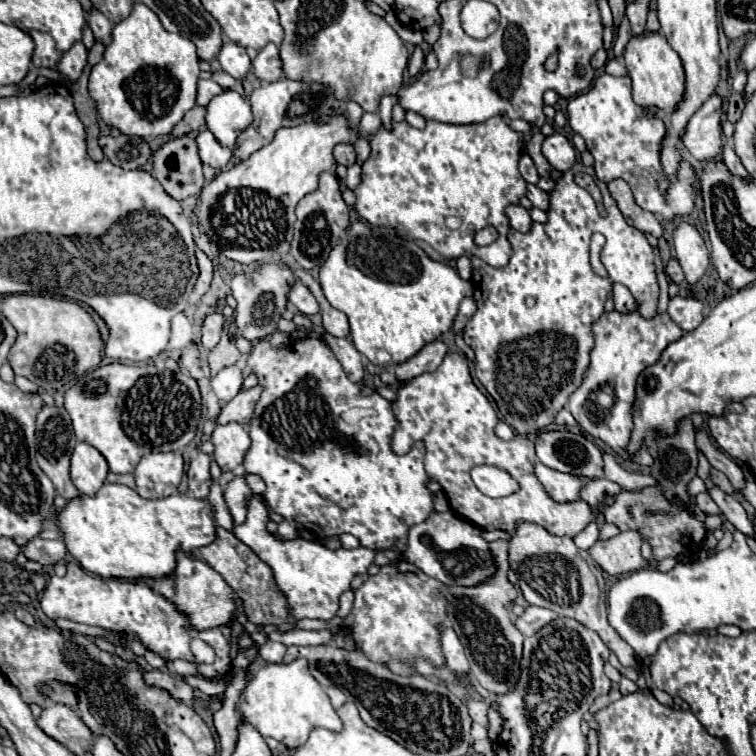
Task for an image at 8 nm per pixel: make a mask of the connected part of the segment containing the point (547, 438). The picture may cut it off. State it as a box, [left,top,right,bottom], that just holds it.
[536,430,604,478]

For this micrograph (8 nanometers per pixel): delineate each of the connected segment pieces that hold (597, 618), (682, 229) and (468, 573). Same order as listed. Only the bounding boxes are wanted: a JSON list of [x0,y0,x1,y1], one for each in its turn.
[[508,522,640,672],[674,222,710,284],[404,510,496,586]]

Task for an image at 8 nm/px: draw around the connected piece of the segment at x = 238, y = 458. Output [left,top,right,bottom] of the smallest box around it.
[212,422,250,470]

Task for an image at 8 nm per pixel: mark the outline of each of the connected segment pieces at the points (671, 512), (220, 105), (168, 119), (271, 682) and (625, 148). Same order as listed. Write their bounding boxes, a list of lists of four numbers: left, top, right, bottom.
[[604,486,706,560],[206,90,250,148],[88,4,198,136],[238,658,342,748],[568,74,694,220]]

